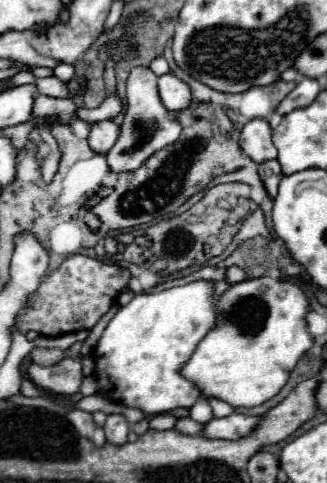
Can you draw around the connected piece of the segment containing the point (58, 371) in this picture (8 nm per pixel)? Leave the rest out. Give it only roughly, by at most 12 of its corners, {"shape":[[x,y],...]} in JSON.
{"shape":[[80,357],[32,363],[28,375],[44,391],[70,397],[84,379]]}

